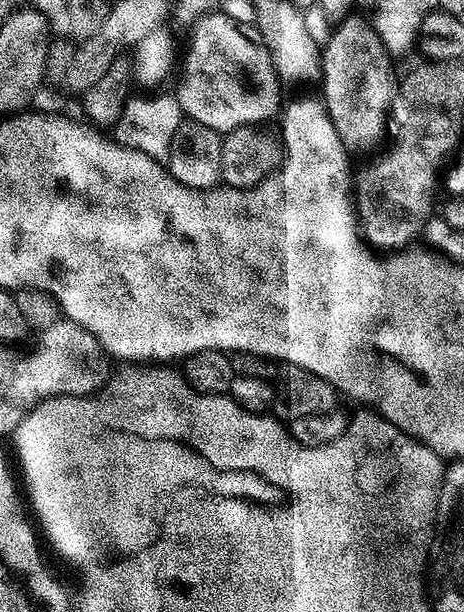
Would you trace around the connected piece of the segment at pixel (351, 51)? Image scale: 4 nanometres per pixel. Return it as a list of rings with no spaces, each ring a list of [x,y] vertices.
[[[348,16],[338,23],[339,26],[327,38],[327,47],[321,50],[321,83],[323,82],[322,101],[327,108],[327,115],[333,120],[333,128],[339,133],[348,151],[367,150],[379,141],[384,141],[387,128],[387,116],[391,101],[395,98],[397,77],[391,71],[392,55],[383,47],[383,41],[377,36],[366,17]]]

